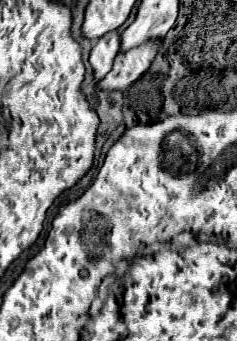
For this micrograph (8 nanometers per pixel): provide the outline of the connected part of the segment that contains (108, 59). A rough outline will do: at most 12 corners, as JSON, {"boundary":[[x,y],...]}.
{"boundary":[[120,32],[98,38],[90,64],[98,80],[110,72],[120,52]]}

